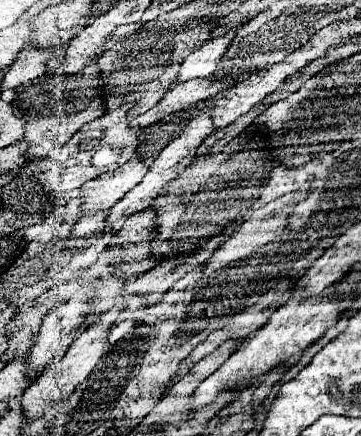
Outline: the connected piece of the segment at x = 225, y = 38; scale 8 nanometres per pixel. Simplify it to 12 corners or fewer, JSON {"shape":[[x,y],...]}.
{"shape":[[237,30],[211,38],[181,64],[177,82],[213,76]]}

